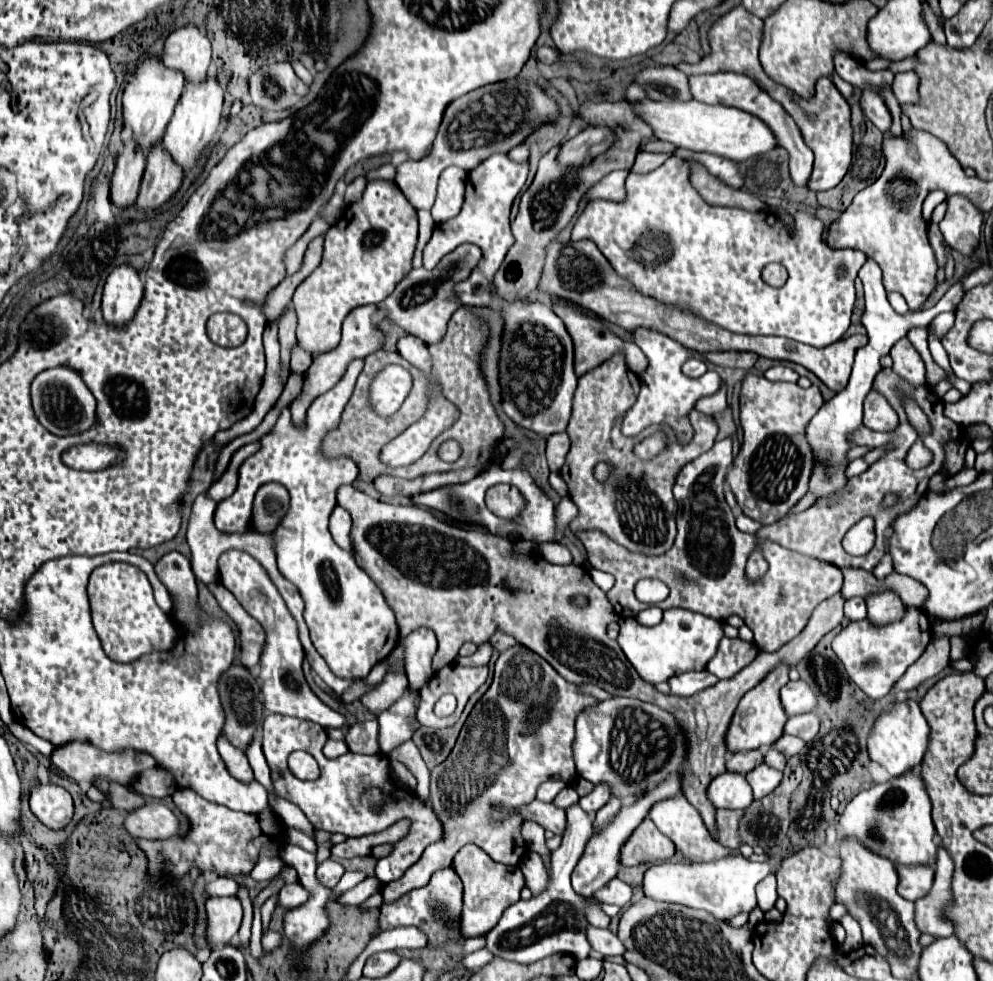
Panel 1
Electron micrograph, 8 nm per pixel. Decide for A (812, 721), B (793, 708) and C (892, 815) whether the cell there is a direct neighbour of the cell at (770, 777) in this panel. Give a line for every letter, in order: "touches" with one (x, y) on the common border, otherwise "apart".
A: apart
B: apart
C: apart

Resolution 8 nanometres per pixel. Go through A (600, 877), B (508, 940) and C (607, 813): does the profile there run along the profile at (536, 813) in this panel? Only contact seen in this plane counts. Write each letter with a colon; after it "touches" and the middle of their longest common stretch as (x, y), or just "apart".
A: apart
B: touches (566, 822)
C: apart

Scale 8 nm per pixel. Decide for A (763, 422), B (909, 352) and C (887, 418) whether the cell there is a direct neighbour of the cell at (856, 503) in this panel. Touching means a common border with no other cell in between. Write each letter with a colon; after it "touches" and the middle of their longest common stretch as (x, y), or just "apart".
A: touches (777, 520)
B: touches (906, 379)
C: touches (890, 407)

